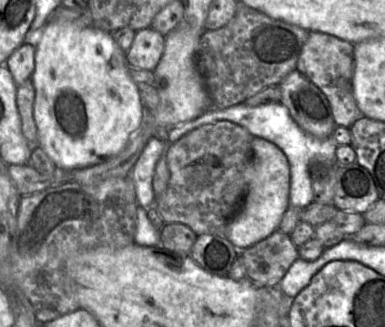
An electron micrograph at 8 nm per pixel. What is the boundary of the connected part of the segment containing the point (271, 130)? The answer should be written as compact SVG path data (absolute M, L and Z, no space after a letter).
M239 103L225 109L208 109L198 118L194 125L207 125L217 121L226 120L246 128L254 137L266 139L278 146L286 155L290 167L290 207L305 208L314 201L314 193L309 173L311 161L334 165L337 163L336 149L338 144L333 135L326 139L314 137L304 130L291 117L289 110L281 103L263 104L255 107Z

